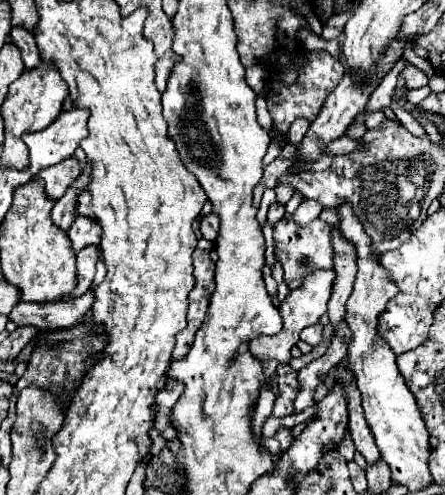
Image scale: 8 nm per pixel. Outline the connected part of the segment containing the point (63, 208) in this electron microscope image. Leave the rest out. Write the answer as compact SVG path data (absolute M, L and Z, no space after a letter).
M89 163L85 165L83 173L77 177L77 181L65 191L65 195L55 201L55 207L53 207L53 223L57 227L61 227L63 231L67 231L75 217L77 217L77 211L75 211L75 203L77 203L77 197L83 193L83 189L89 185Z

